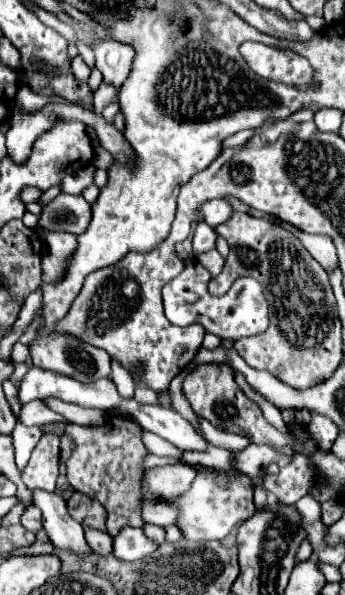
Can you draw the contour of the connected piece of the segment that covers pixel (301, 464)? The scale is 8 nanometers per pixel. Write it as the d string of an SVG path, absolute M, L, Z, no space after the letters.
M296 454L294 460L288 466L280 468L276 476L272 474L264 476L264 488L284 504L294 504L296 500L306 496L306 492L314 482L316 470L312 468L310 458L302 454Z

